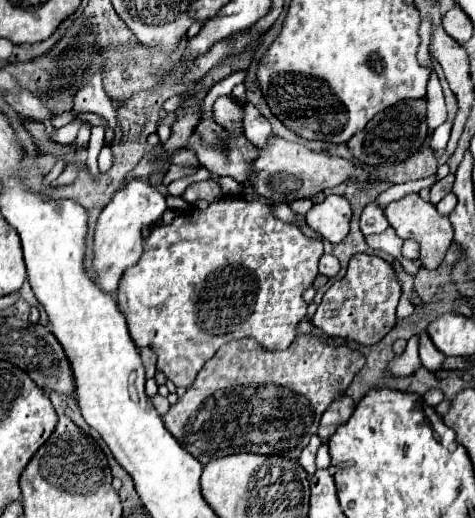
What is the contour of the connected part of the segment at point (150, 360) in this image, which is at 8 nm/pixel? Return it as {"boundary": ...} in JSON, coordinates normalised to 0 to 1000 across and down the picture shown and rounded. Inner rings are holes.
{"boundary":[[[314,670],[293,674],[293,681],[297,681],[297,693],[301,693],[305,724],[309,724],[309,728],[322,728],[322,724],[326,724],[326,681],[322,681]]]}

